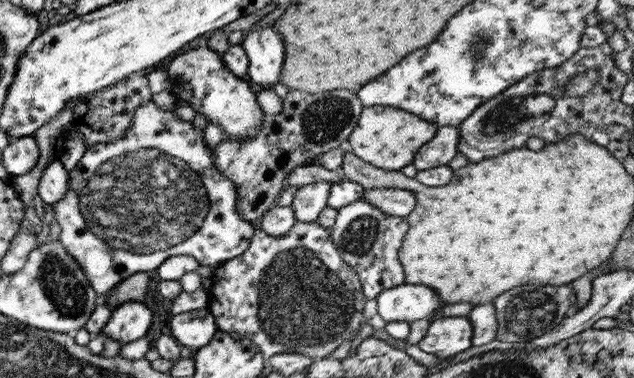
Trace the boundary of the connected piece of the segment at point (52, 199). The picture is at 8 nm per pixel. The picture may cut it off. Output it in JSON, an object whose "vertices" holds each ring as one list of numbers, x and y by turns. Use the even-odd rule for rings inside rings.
{"vertices":[[54,158,50,164,44,167,40,182,37,186,37,194,48,204,55,205,64,198,69,189,70,175,59,158]]}

